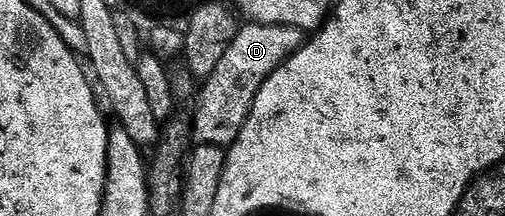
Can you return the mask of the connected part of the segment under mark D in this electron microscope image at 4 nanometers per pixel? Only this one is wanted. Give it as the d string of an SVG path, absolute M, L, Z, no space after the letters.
M248 22L240 26L233 41L225 49L225 57L217 61L217 69L202 82L203 92L193 112L193 134L199 143L227 149L234 143L249 113L253 101L265 81L287 58L303 48L304 32L289 25L265 25Z

